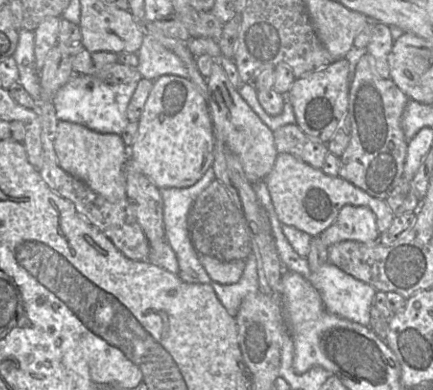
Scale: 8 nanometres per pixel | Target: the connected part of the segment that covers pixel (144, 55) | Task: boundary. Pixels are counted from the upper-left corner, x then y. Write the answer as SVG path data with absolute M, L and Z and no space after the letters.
M152 35L144 37L136 54L138 65L135 69L144 79L154 81L163 75L176 75L190 79L190 73L183 61Z

